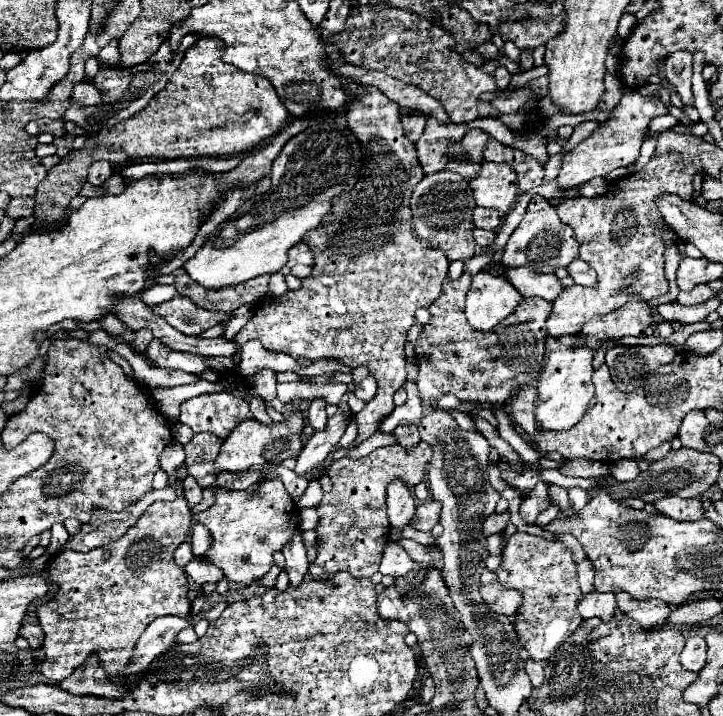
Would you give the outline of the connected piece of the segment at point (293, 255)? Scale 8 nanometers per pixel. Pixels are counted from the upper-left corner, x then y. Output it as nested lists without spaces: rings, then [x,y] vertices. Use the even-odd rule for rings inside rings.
[[[300,243],[300,245],[294,245],[290,251],[288,251],[288,267],[294,267],[294,265],[312,265],[314,263],[314,253],[312,249],[306,245],[306,243]]]

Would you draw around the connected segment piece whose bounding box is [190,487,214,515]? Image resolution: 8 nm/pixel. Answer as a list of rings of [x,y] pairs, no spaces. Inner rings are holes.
[[[210,487],[210,489],[204,489],[204,493],[202,493],[202,503],[198,503],[198,505],[190,507],[190,511],[196,515],[196,513],[200,513],[200,511],[208,509],[212,503],[214,503],[214,489]]]

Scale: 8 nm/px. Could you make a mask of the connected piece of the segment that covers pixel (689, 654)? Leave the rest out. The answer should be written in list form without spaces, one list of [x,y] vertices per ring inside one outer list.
[[[692,635],[686,639],[686,647],[680,653],[680,663],[684,665],[684,669],[690,671],[700,671],[706,665],[706,641],[702,635]]]

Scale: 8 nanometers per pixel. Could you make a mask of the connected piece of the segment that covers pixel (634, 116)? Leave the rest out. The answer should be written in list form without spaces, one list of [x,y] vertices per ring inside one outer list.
[[[628,91],[622,95],[616,109],[610,113],[610,119],[604,121],[588,139],[578,143],[570,153],[566,153],[562,169],[556,177],[558,185],[564,187],[578,187],[594,177],[606,177],[610,171],[618,167],[632,165],[640,155],[640,145],[648,133],[648,125],[654,117],[666,115],[668,107],[658,97],[642,97],[636,91]]]

